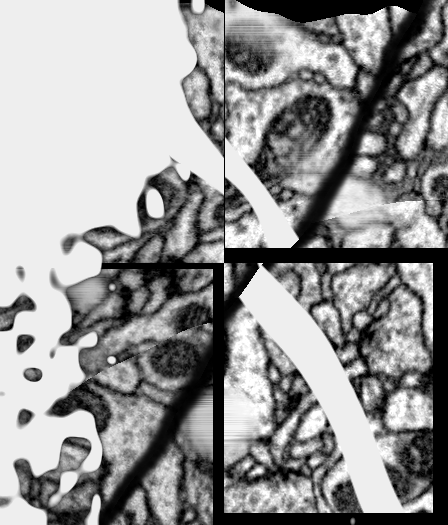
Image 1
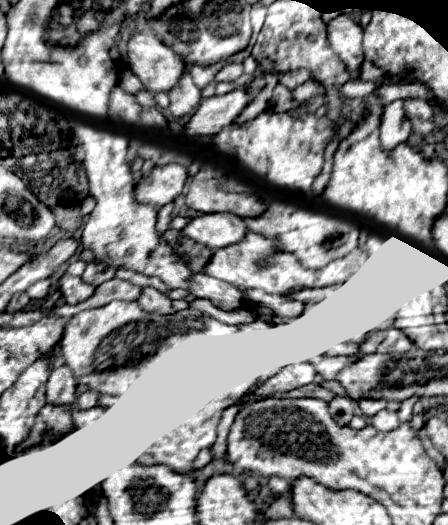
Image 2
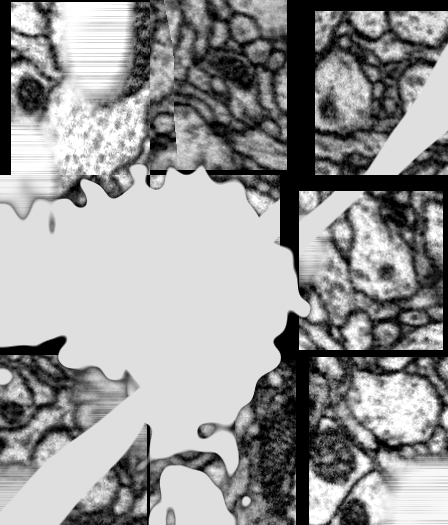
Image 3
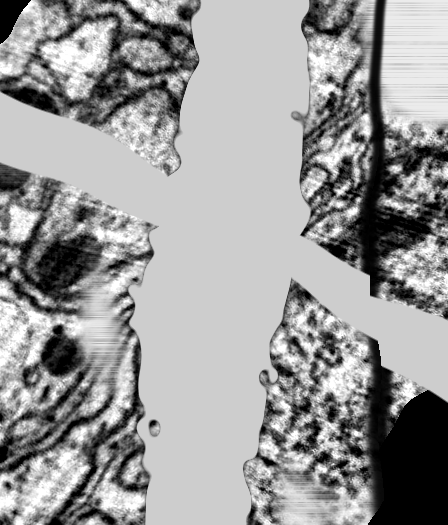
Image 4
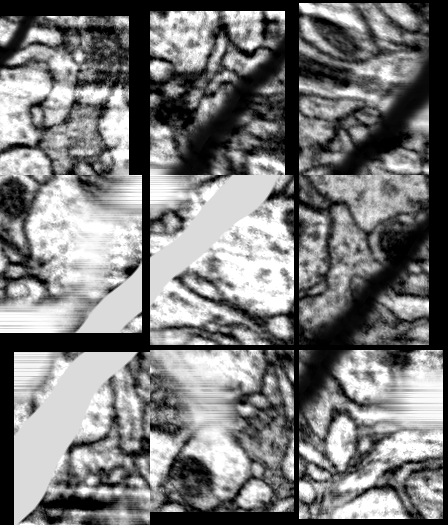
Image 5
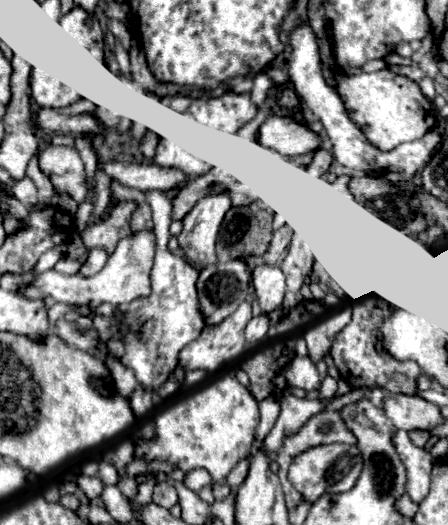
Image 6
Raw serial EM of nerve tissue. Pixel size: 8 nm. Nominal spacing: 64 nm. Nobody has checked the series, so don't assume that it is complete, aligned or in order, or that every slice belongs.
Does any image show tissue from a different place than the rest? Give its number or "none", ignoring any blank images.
4

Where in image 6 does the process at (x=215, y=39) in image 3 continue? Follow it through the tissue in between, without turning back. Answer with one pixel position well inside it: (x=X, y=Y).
(x=68, y=265)

